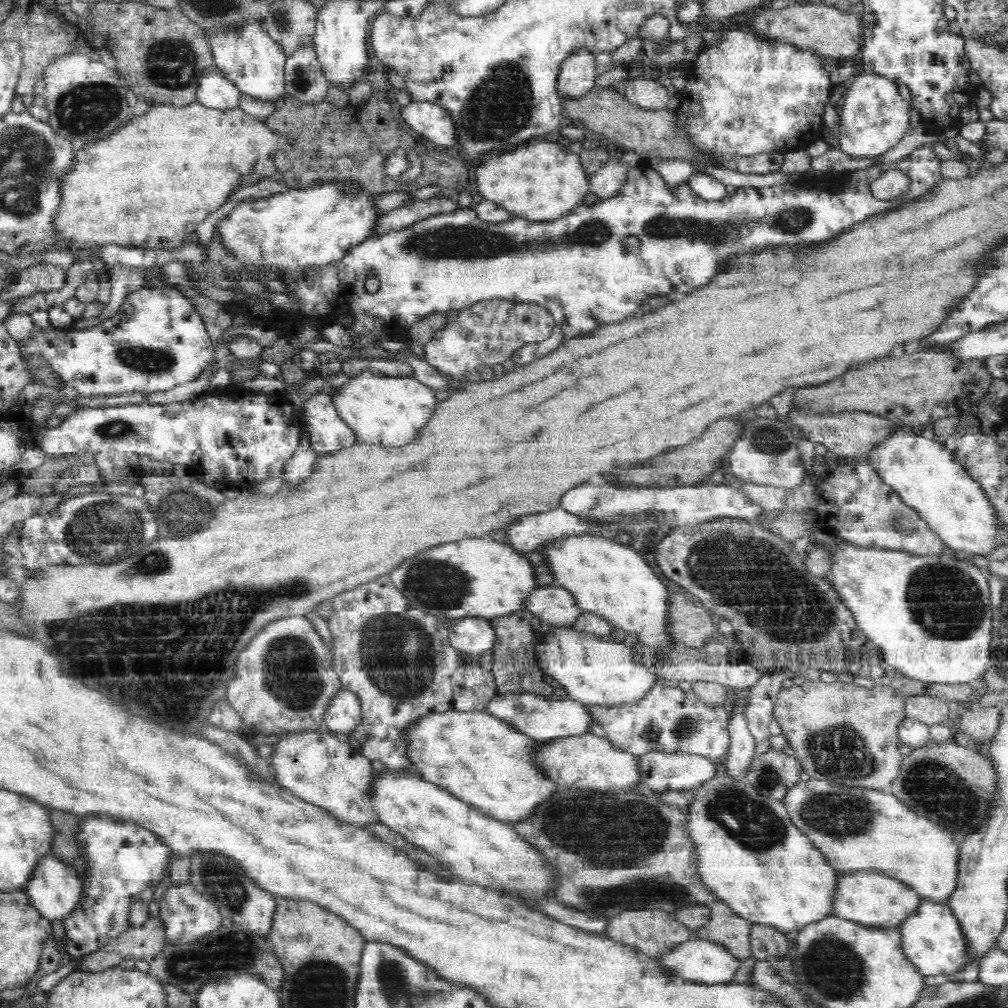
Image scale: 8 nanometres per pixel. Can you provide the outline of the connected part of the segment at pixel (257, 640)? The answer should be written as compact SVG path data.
M288 616L288 618L278 618L274 622L268 622L252 640L250 644L238 654L238 660L236 660L236 668L234 668L234 678L228 680L228 686L226 686L225 696L229 700L229 704L232 709L240 716L242 727L251 728L256 734L289 734L297 733L300 731L318 731L324 729L324 718L326 708L330 703L330 698L338 692L341 688L341 681L333 668L333 653L326 645L326 642L322 639L322 636L312 626L310 620L306 620L304 616Z

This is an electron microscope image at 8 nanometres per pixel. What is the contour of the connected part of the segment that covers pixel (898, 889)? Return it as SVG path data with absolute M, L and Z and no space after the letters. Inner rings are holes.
M856 871L843 874L835 892L834 914L848 920L862 922L866 926L896 928L918 910L922 896L910 885L878 872Z

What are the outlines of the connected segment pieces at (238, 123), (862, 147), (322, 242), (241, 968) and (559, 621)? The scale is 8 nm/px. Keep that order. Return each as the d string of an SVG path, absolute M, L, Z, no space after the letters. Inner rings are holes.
M190 103L186 106L180 107L179 109L176 107L173 107L172 105L168 104L158 104L154 106L150 106L149 110L144 114L144 116L136 116L134 120L130 120L126 126L122 126L122 128L118 128L116 132L112 132L108 138L102 138L102 140L96 140L96 144L94 142L88 142L88 144L84 144L84 148L82 150L76 150L76 154L74 154L74 160L72 160L72 164L70 164L70 170L64 174L60 178L60 203L58 203L58 206L56 206L56 212L52 214L52 221L51 226L53 227L53 239L48 246L44 246L44 250L46 247L50 247L50 250L69 250L70 252L73 252L74 254L76 252L82 252L82 250L92 250L95 251L96 249L102 248L103 246L108 245L118 245L118 246L129 246L129 247L136 247L136 246L145 246L146 248L172 248L172 246L180 247L182 245L182 241L190 234L194 233L196 231L196 228L203 222L202 218L210 212L210 210L216 210L224 200L226 200L226 196L230 194L230 190L238 184L238 180L240 180L240 166L238 166L238 162L240 162L240 158L242 158L242 172L246 170L250 170L250 168L246 168L246 160L248 158L256 158L258 159L268 159L272 152L274 150L278 150L278 148L282 148L284 146L284 141L280 139L280 137L277 137L276 134L272 133L272 131L269 131L266 126L264 126L264 123L262 123L262 120L258 120L257 118L254 118L253 116L250 116L249 114L246 114L242 109L236 107L233 109L226 109L226 110L220 110L220 109L213 109L213 108L206 108L200 103Z
M860 73L849 85L839 107L836 133L839 147L854 157L878 156L897 145L910 130L912 106L898 92L898 85L874 73Z
M319 181L306 187L290 187L286 191L271 196L242 202L217 227L224 245L236 256L247 259L258 267L285 268L300 272L306 266L330 264L340 260L344 252L357 243L362 243L372 236L380 226L380 219L387 213L378 207L379 194L364 191L360 181Z
M223 919L216 931L208 932L189 943L181 940L166 942L161 951L148 962L149 971L155 974L160 982L193 996L196 996L208 982L240 972L259 976L274 989L278 990L282 986L282 965L278 963L272 945L264 937L252 934L229 919Z
M558 584L539 586L525 602L525 609L546 624L554 626L573 625L583 613L575 596Z

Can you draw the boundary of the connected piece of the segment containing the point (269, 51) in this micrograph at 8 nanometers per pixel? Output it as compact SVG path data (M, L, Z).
M250 23L237 31L212 35L210 39L213 44L213 69L234 83L240 94L272 104L289 95L285 76L286 53L264 32L262 26Z

